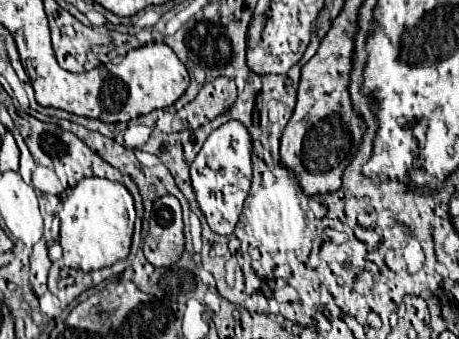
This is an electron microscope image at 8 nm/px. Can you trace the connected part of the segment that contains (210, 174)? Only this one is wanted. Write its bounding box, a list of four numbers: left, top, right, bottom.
[190,120,252,234]

